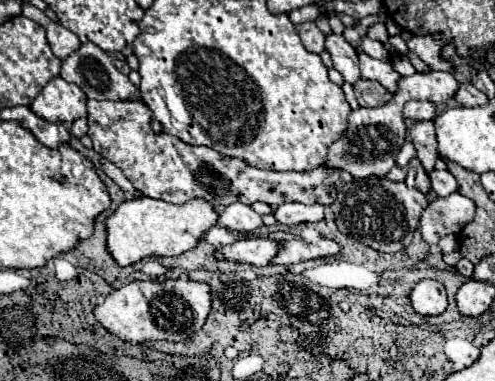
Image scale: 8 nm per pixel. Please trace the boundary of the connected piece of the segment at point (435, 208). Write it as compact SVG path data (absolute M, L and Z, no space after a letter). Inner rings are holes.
M454 192L446 198L436 198L422 212L420 234L430 246L436 246L442 236L460 234L460 230L474 220L474 214L476 204L460 192Z

